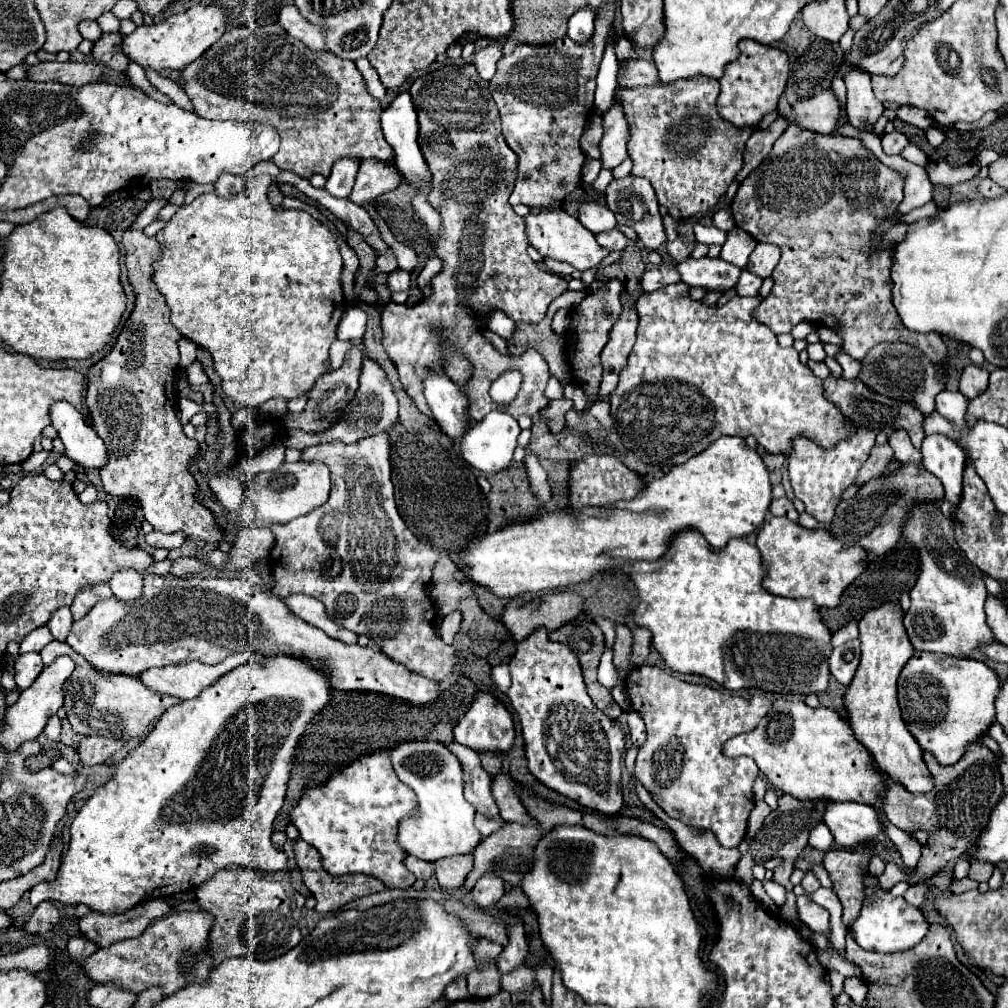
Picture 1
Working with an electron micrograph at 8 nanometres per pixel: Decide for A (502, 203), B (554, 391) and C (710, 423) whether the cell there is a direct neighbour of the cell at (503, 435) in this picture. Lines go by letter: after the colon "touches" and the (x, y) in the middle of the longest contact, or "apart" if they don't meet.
A: touches (496, 411)
B: apart
C: apart

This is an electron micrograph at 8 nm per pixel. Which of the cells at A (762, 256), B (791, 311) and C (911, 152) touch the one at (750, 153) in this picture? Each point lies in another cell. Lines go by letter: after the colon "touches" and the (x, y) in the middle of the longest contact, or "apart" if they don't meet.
A: apart
B: touches (766, 155)
C: apart

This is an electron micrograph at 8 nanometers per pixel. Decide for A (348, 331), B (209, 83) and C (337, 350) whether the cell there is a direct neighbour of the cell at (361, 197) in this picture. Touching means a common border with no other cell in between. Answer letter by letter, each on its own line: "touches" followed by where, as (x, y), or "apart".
A: apart
B: touches (378, 160)
C: apart

